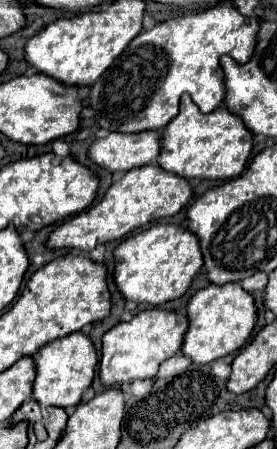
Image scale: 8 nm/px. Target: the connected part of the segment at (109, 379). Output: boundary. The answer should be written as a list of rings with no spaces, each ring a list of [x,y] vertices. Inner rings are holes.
[[[162,308],[144,310],[136,314],[130,322],[116,324],[102,336],[102,356],[98,364],[100,382],[104,386],[116,386],[124,382],[154,378],[158,374],[158,366],[180,350],[186,326],[188,320],[184,314]]]

